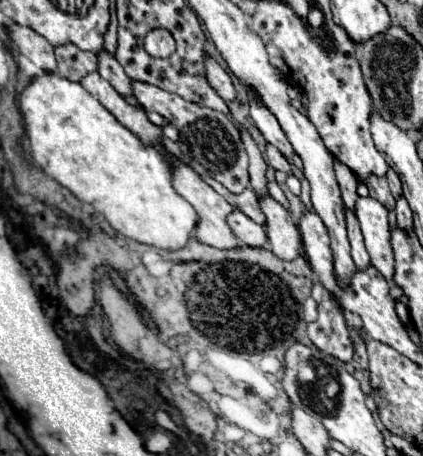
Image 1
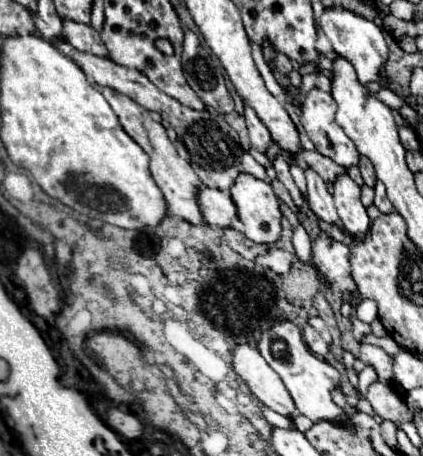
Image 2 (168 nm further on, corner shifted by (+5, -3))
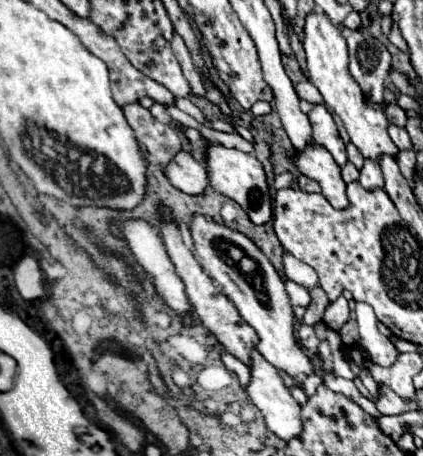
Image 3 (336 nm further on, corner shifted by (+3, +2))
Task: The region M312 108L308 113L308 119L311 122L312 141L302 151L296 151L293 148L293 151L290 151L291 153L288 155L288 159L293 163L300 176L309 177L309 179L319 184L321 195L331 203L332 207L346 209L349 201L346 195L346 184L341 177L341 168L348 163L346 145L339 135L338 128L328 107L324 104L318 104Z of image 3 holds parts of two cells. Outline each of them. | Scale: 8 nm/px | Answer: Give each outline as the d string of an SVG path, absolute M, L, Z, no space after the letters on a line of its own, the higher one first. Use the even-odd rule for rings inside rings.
M318 104L312 108L308 113L308 119L311 122L312 140L315 140L319 145L323 145L340 168L344 167L348 163L346 145L339 135L328 107L324 104Z
M315 140L310 141L302 151L293 151L288 159L300 176L309 177L316 181L321 189L320 193L337 209L346 209L349 201L346 195L346 184L341 177L341 168L327 149Z

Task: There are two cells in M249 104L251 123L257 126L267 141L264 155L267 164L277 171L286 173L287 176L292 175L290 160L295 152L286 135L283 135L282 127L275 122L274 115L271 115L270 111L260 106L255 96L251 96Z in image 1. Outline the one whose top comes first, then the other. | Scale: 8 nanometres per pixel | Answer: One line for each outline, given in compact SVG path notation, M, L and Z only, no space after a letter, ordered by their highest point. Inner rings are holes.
M251 96L249 104L251 123L257 126L264 139L274 145L286 157L286 160L292 160L295 153L294 149L286 135L283 135L282 127L275 122L274 115L271 115L270 111L263 109L259 102L256 101L255 96Z
M266 142L266 151L264 158L271 167L276 169L277 171L281 171L286 173L287 176L292 175L291 170L291 162L289 160L286 160L286 157L274 147L274 145Z

